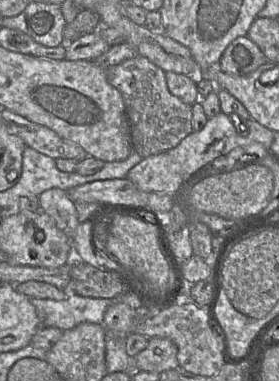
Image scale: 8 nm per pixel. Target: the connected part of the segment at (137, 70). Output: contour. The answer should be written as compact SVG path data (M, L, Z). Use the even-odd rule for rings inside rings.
M138 55L109 67L106 69L106 77L123 97L133 151L142 159L173 149L193 132L192 106L170 93L165 71L146 57Z

